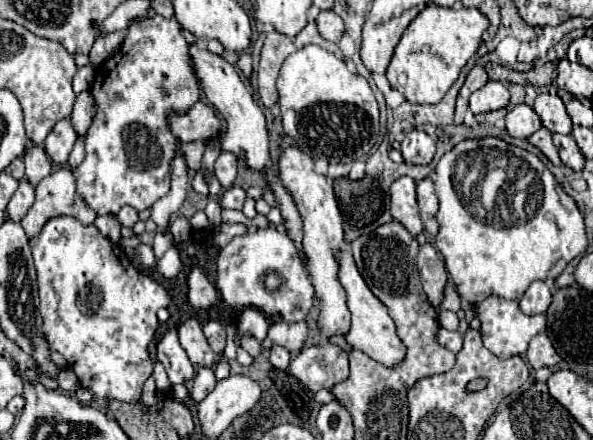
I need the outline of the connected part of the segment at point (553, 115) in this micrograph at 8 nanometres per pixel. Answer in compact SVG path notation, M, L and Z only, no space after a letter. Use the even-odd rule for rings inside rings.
M543 92L535 98L533 110L539 114L541 124L549 132L559 132L559 134L571 134L571 118L565 112L565 106L559 96L553 96L549 92Z

